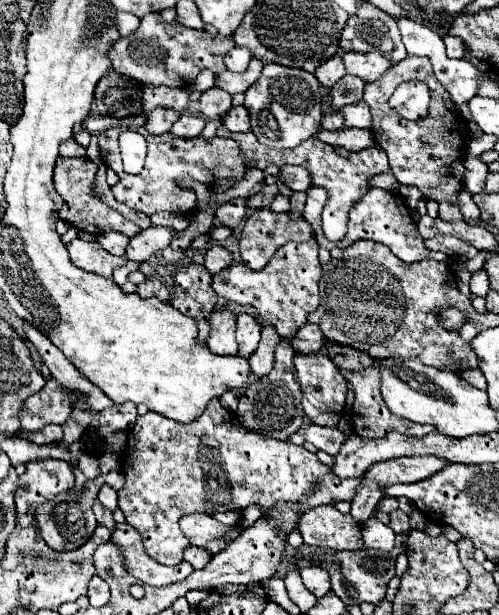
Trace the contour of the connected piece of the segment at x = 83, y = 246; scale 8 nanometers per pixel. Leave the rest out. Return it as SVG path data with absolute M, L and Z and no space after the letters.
M79 237L67 243L67 251L75 267L89 271L89 273L103 275L103 277L111 277L117 267L123 267L129 261L125 255L121 257L111 255L97 241L83 241Z

